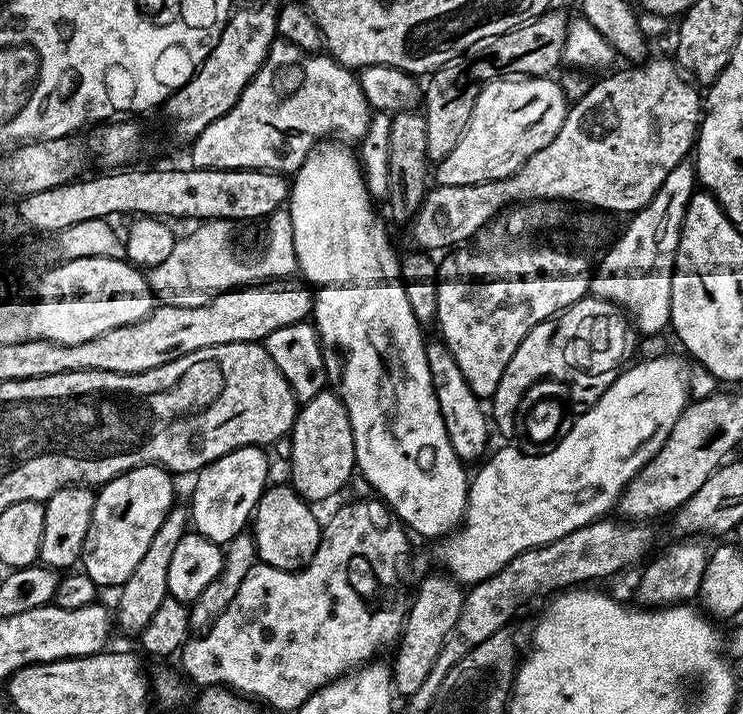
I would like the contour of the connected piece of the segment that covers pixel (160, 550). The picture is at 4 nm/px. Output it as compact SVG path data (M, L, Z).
M174 506L166 514L162 526L158 526L158 534L154 534L154 542L142 554L142 562L134 566L134 574L126 583L119 585L120 601L114 607L114 620L124 632L129 632L132 638L139 637L146 625L154 618L154 614L165 607L164 600L169 599L168 579L170 578L170 558L174 558L174 546L184 537L190 528L190 512L187 507Z

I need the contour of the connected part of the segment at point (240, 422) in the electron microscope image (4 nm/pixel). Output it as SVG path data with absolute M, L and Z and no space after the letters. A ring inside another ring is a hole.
M263 343L222 344L218 354L224 358L228 386L222 386L218 388L218 394L212 394L212 418L200 434L210 432L212 426L226 426L224 432L228 432L228 442L235 448L269 446L279 436L287 437L296 421L298 397L264 349ZM228 416L232 416L232 422L226 422Z

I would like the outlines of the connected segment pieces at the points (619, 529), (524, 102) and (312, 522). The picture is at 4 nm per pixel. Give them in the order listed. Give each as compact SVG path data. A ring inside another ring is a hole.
M624 518L612 519L594 520L554 542L542 545L541 548L527 548L522 554L515 556L501 572L495 572L487 580L471 585L464 598L462 614L458 614L458 622L454 622L454 630L450 630L444 649L440 651L440 657L432 671L432 680L443 681L444 675L471 648L486 642L494 633L501 631L505 627L504 623L515 614L516 607L526 603L531 596L547 597L585 582L604 580L607 576L622 571L635 560L643 561L649 555L648 547L652 544L652 532L647 528L649 525L644 522L629 522Z
M548 76L505 78L484 85L472 104L472 117L458 142L435 165L435 183L470 186L505 180L558 134L569 107L570 100Z
M287 483L265 488L256 504L251 531L256 531L256 552L259 563L269 564L278 570L298 572L307 568L314 558L322 539L322 520L312 513L313 505L302 499L295 488Z

